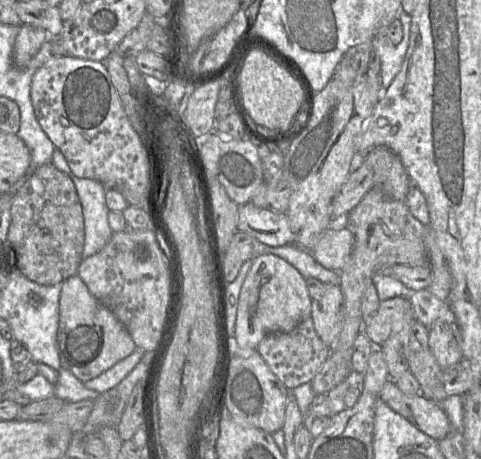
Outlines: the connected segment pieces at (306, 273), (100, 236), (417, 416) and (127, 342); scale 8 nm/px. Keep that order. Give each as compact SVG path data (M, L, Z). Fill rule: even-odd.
M264 243L258 245L258 255L274 254L294 266L305 278L316 278L326 285L340 285L339 274L323 267L312 253L294 244L273 247Z
M57 149L53 153L52 164L66 174L76 188L84 220L85 239L82 258L86 259L101 251L113 235L108 223L106 187L98 181L75 176L64 155Z
M392 380L384 384L380 399L420 431L437 441L446 437L451 430L451 423L441 404L422 395L406 395Z
M77 274L62 283L57 346L61 366L83 383L100 376L137 348L124 325L92 296Z

